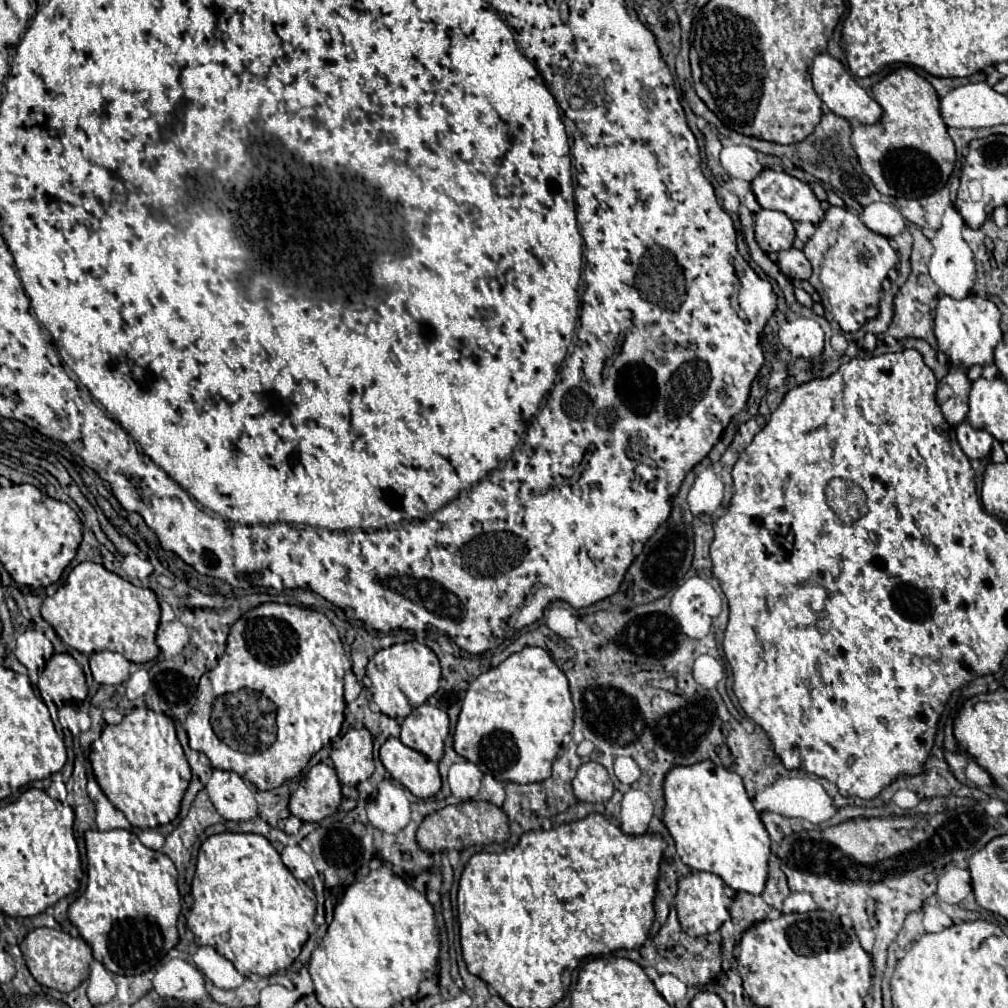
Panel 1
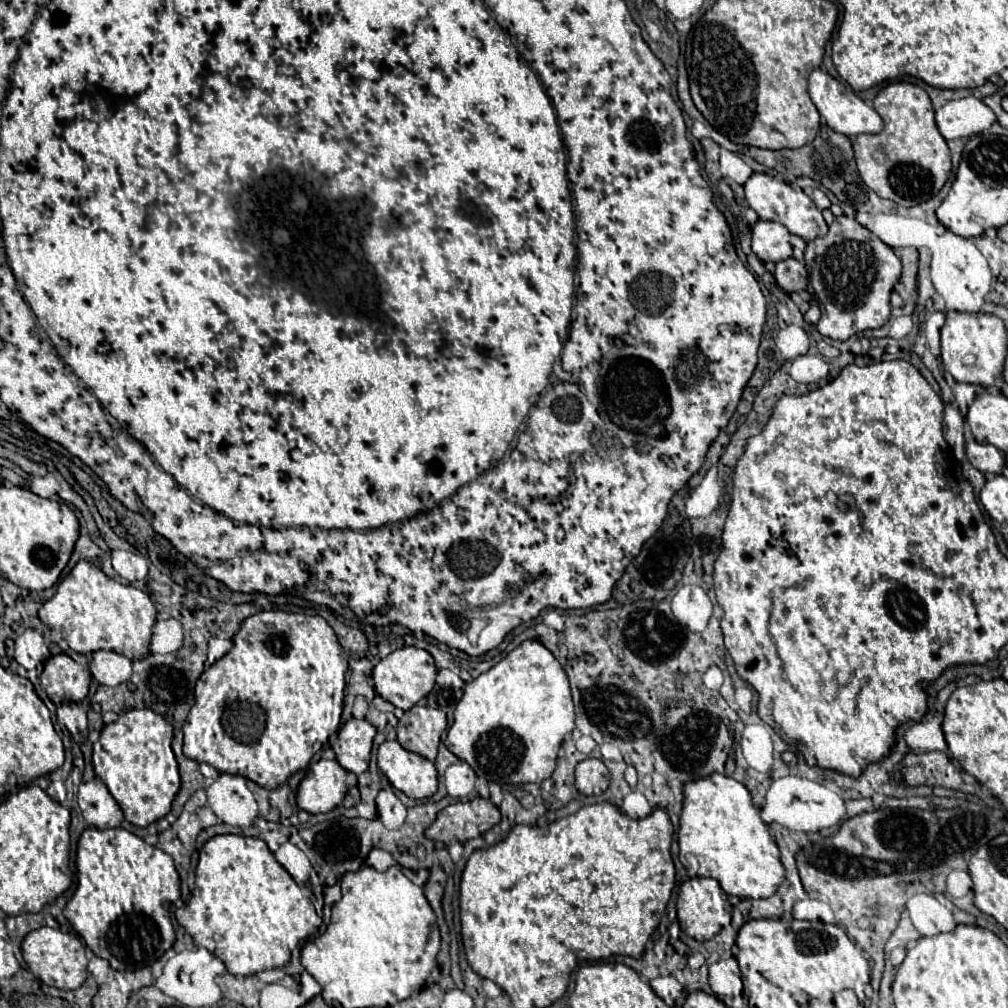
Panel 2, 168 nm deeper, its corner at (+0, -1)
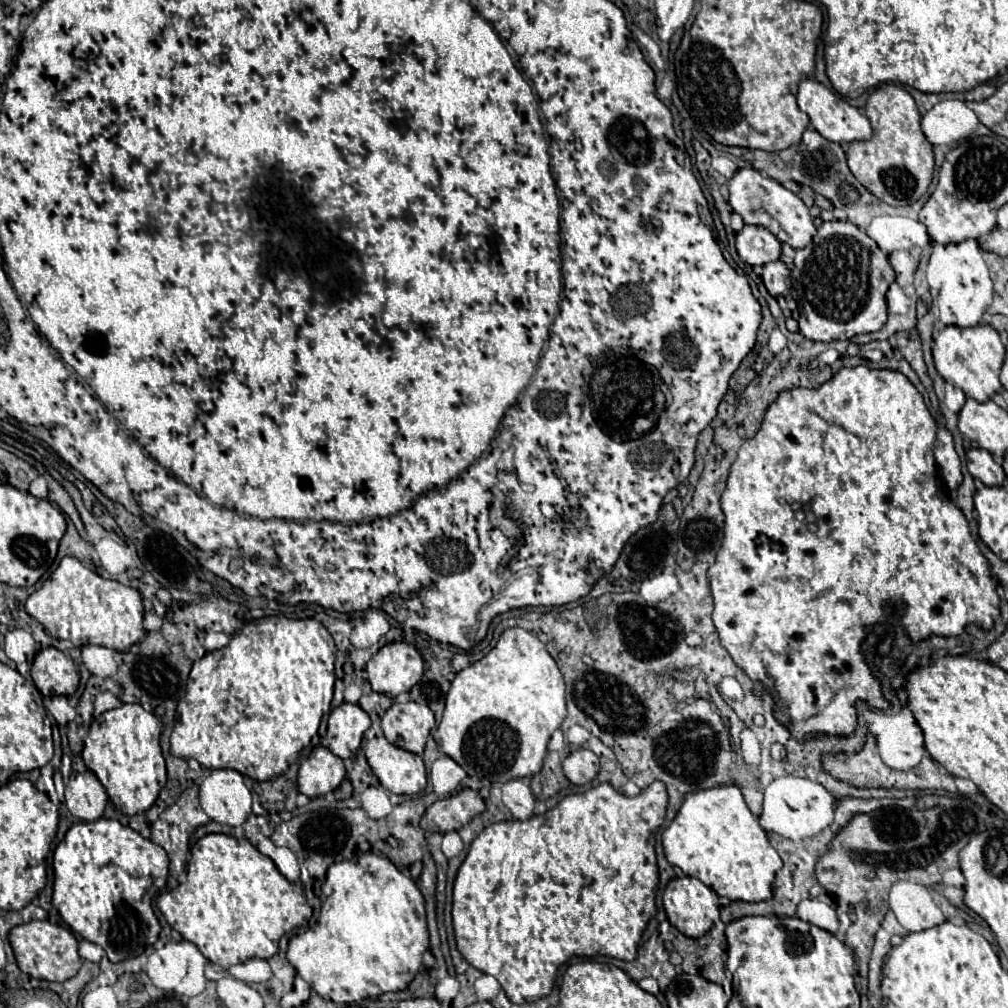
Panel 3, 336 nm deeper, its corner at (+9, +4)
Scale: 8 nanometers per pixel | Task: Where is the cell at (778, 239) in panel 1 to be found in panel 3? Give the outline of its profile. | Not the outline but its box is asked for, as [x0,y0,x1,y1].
[735,225,781,265]

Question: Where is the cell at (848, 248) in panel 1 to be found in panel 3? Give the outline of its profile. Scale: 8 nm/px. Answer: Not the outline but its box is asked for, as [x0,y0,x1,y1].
[791,221,895,341]

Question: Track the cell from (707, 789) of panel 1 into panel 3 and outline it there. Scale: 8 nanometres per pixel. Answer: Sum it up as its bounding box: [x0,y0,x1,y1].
[661,785,783,903]

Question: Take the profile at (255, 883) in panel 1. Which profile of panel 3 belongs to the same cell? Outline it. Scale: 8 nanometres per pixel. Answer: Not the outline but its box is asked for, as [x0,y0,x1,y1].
[157,835,311,969]

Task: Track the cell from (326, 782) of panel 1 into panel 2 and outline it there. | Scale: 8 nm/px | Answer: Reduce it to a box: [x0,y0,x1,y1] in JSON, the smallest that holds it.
[296,760,346,814]

